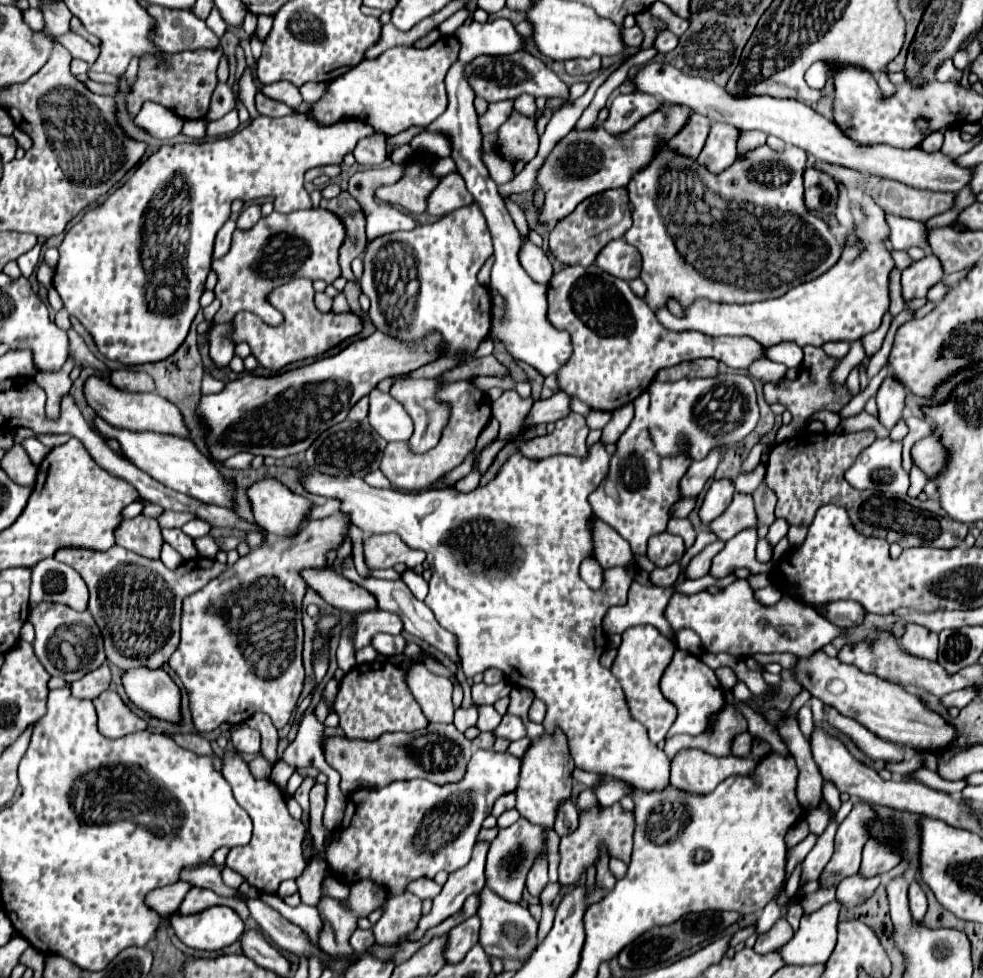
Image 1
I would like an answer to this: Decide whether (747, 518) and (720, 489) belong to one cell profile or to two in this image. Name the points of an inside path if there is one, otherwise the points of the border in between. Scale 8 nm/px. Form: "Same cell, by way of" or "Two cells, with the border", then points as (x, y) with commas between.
Two cells, with the border (707, 528), (713, 521), (716, 521), (726, 511), (726, 508), (728, 508), (728, 506), (732, 503), (733, 495), (735, 494), (735, 492)

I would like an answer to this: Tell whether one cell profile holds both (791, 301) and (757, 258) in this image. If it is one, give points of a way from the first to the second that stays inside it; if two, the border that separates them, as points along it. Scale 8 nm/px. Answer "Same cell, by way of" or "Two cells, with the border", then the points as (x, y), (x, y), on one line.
Two cells, with the border (724, 304), (751, 304), (780, 298), (780, 296), (784, 296), (786, 292), (795, 288), (798, 284), (805, 284), (815, 280), (834, 267)

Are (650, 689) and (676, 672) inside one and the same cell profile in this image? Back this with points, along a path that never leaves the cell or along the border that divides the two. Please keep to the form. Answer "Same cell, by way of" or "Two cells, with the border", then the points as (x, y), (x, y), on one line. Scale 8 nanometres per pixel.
Two cells, with the border (667, 739), (667, 733), (670, 731), (678, 715), (677, 708), (662, 694), (660, 688), (662, 674), (664, 674), (669, 665)

